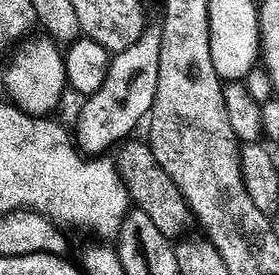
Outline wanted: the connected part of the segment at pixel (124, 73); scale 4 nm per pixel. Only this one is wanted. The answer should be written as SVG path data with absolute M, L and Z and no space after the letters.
M152 20L147 24L154 28L154 32L150 32L150 36L142 33L128 51L117 53L111 59L104 86L83 103L85 105L78 116L74 134L76 147L83 157L100 158L109 153L108 150L128 137L154 108L159 86L160 54L163 50L163 23Z

